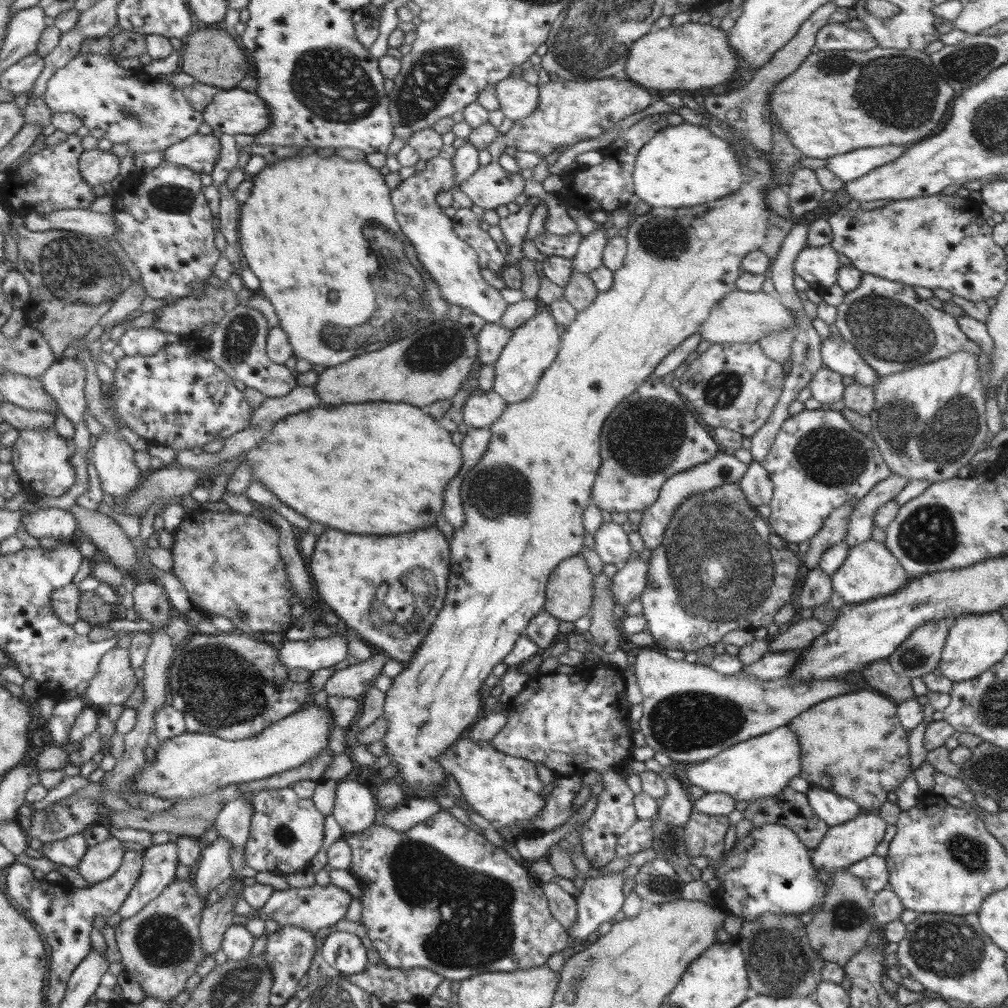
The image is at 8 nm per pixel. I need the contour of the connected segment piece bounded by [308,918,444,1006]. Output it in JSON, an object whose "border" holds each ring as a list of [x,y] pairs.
{"border":[[[344,918],[336,922],[335,925],[321,929],[319,932],[313,934],[315,939],[315,953],[311,963],[311,968],[309,973],[312,978],[317,977],[328,977],[334,974],[334,970],[323,960],[321,956],[321,947],[323,946],[326,936],[330,935],[332,932],[350,932],[351,934],[356,934],[361,939],[361,942],[364,944],[364,947],[367,951],[368,963],[366,969],[359,974],[348,975],[347,980],[367,991],[370,995],[376,996],[380,999],[380,1003],[383,1006],[386,1005],[395,1005],[399,1002],[410,1002],[415,1005],[427,1005],[427,1001],[434,995],[436,989],[438,989],[438,984],[441,984],[441,981],[444,980],[440,976],[437,976],[435,973],[432,973],[427,969],[411,969],[404,971],[401,969],[392,969],[385,965],[381,960],[376,950],[372,947],[369,936],[366,934],[365,926],[361,922],[352,922]]]}

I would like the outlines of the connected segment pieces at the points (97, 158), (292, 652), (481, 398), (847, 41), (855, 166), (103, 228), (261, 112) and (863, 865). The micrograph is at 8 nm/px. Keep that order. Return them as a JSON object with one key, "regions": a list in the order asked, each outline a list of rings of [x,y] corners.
{"regions":[[[[92,149],[83,151],[78,163],[78,172],[82,180],[92,188],[100,186],[104,182],[111,182],[114,178],[120,177],[120,159],[111,151]]],[[[338,628],[337,633],[327,638],[312,637],[308,641],[284,639],[276,645],[276,649],[280,653],[280,661],[288,670],[304,668],[314,672],[320,668],[330,668],[348,656],[347,632]]],[[[478,388],[465,401],[462,409],[463,422],[468,425],[468,428],[489,428],[500,418],[507,406],[508,403],[497,392],[494,392],[494,389]]],[[[842,23],[826,24],[816,34],[815,45],[820,51],[866,51],[875,48],[876,42],[866,29],[852,29]]],[[[882,146],[882,148],[864,148],[848,154],[838,154],[826,159],[826,167],[845,183],[864,176],[874,168],[894,162],[904,154],[906,146]]],[[[58,209],[46,214],[30,212],[25,225],[33,231],[67,230],[85,235],[114,239],[116,222],[114,211],[110,214],[98,213],[88,209]]],[[[237,86],[228,90],[219,90],[203,111],[203,122],[212,130],[222,134],[252,134],[252,136],[269,127],[270,116],[264,100],[256,92],[246,92]]],[[[870,855],[845,868],[852,876],[860,878],[870,895],[888,888],[888,868],[884,857]]]]}

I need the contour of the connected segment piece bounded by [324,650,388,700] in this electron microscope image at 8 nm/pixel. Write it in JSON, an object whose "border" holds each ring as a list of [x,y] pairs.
{"border":[[[376,650],[372,656],[362,663],[349,665],[348,667],[334,671],[332,676],[324,683],[324,689],[330,696],[343,696],[346,698],[358,698],[364,692],[364,686],[375,681],[388,658],[382,650]]]}

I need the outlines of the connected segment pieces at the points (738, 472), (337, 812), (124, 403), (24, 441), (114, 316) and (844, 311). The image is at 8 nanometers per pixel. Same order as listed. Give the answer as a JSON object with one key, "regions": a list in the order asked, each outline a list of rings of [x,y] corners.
{"regions":[[[[721,449],[707,462],[696,464],[683,472],[673,474],[660,488],[656,501],[642,511],[643,518],[639,524],[640,530],[638,530],[638,533],[644,541],[644,546],[652,550],[660,547],[660,543],[664,539],[664,532],[673,518],[676,508],[682,505],[682,502],[685,502],[692,496],[708,493],[726,484],[737,484],[744,476],[744,473],[747,472],[747,466],[736,459],[734,455],[726,454]]],[[[340,781],[336,786],[336,798],[332,816],[344,833],[366,830],[376,820],[375,795],[358,781]]],[[[198,330],[184,335],[176,343],[166,343],[153,355],[124,356],[117,361],[114,370],[114,388],[108,388],[112,409],[122,426],[130,428],[149,444],[170,447],[175,452],[203,447],[214,440],[226,440],[235,432],[250,427],[254,409],[246,400],[243,391],[233,383],[232,377],[224,373],[208,355],[210,341]]],[[[54,425],[35,431],[20,431],[11,447],[11,464],[22,481],[23,493],[26,495],[42,493],[44,497],[56,500],[75,484],[77,473],[72,464],[72,456],[77,452],[75,442],[73,439],[62,437]]],[[[132,282],[116,299],[110,310],[100,317],[99,325],[103,328],[128,322],[134,315],[139,313],[142,301],[145,297],[145,290],[141,282]]],[[[863,273],[858,288],[845,294],[843,303],[837,306],[835,324],[840,331],[839,336],[853,344],[860,356],[879,376],[888,376],[894,372],[904,372],[916,366],[930,364],[952,352],[970,352],[976,357],[981,354],[980,347],[962,332],[954,316],[943,309],[934,308],[927,299],[920,298],[913,286],[873,274]]]]}

